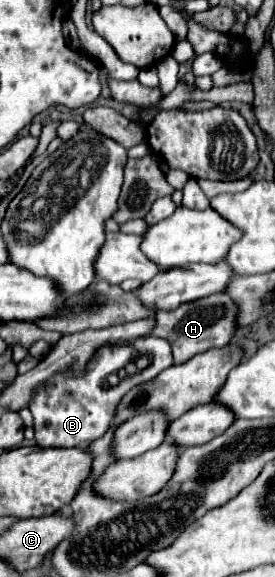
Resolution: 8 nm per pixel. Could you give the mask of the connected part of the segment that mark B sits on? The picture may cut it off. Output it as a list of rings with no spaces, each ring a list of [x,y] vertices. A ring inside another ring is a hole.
[[[145,337],[135,339],[133,345],[125,347],[101,347],[89,361],[85,377],[67,377],[57,373],[49,383],[41,385],[35,391],[35,397],[29,405],[33,413],[35,441],[41,447],[83,447],[93,439],[99,439],[113,423],[113,411],[117,409],[117,399],[131,391],[133,387],[155,379],[165,367],[173,365],[171,347],[165,339]],[[127,365],[143,365],[137,373],[129,375]]]

